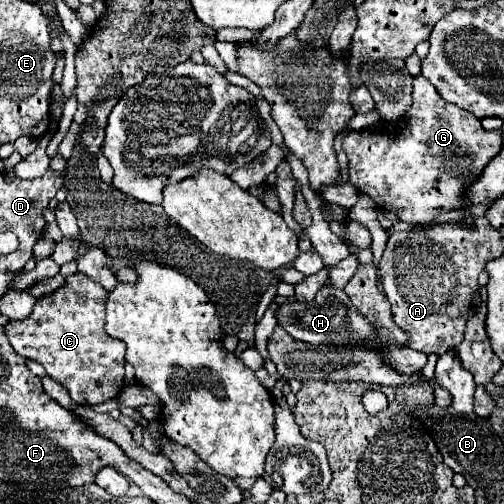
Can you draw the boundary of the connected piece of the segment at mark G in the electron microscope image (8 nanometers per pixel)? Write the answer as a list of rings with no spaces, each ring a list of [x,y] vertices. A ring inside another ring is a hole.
[[[421,74],[413,80],[411,112],[399,124],[379,122],[343,138],[353,186],[371,196],[377,208],[395,212],[401,220],[413,224],[427,224],[443,212],[459,210],[463,186],[483,172],[501,146],[501,130],[483,130],[473,114],[447,104]]]

